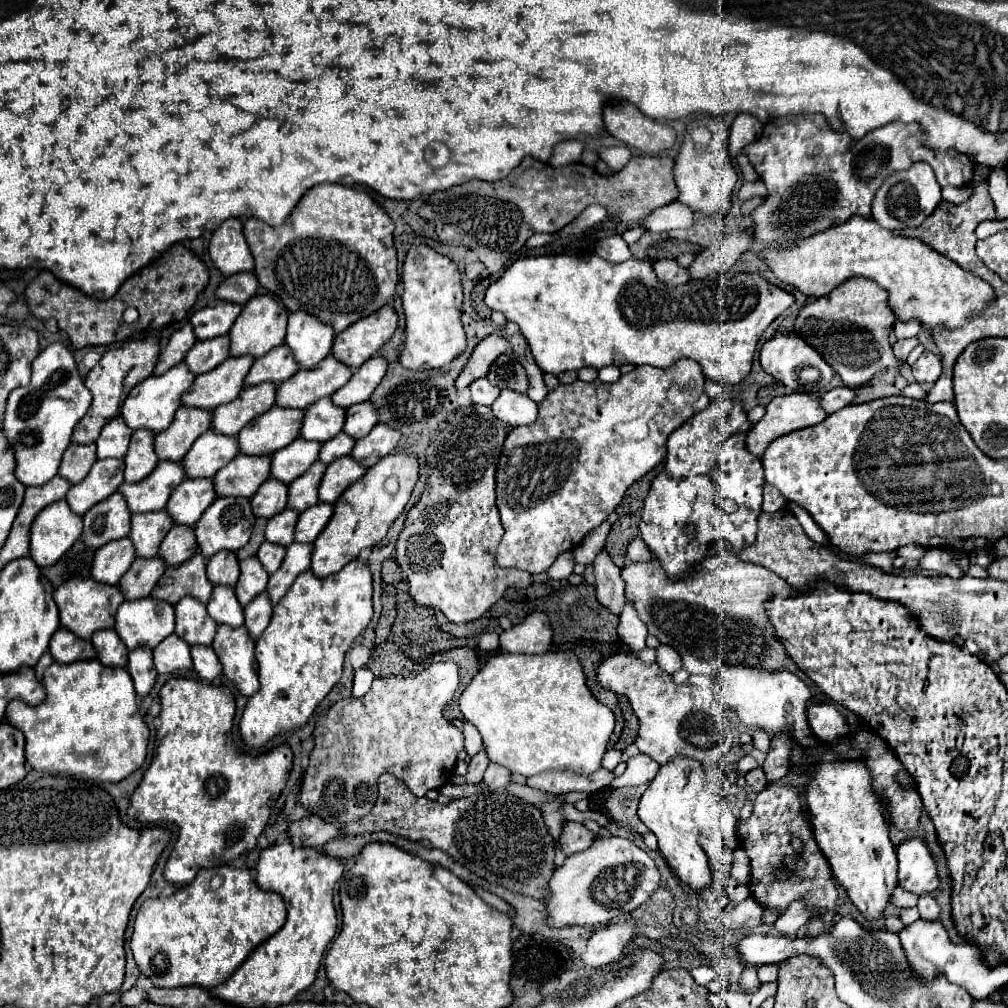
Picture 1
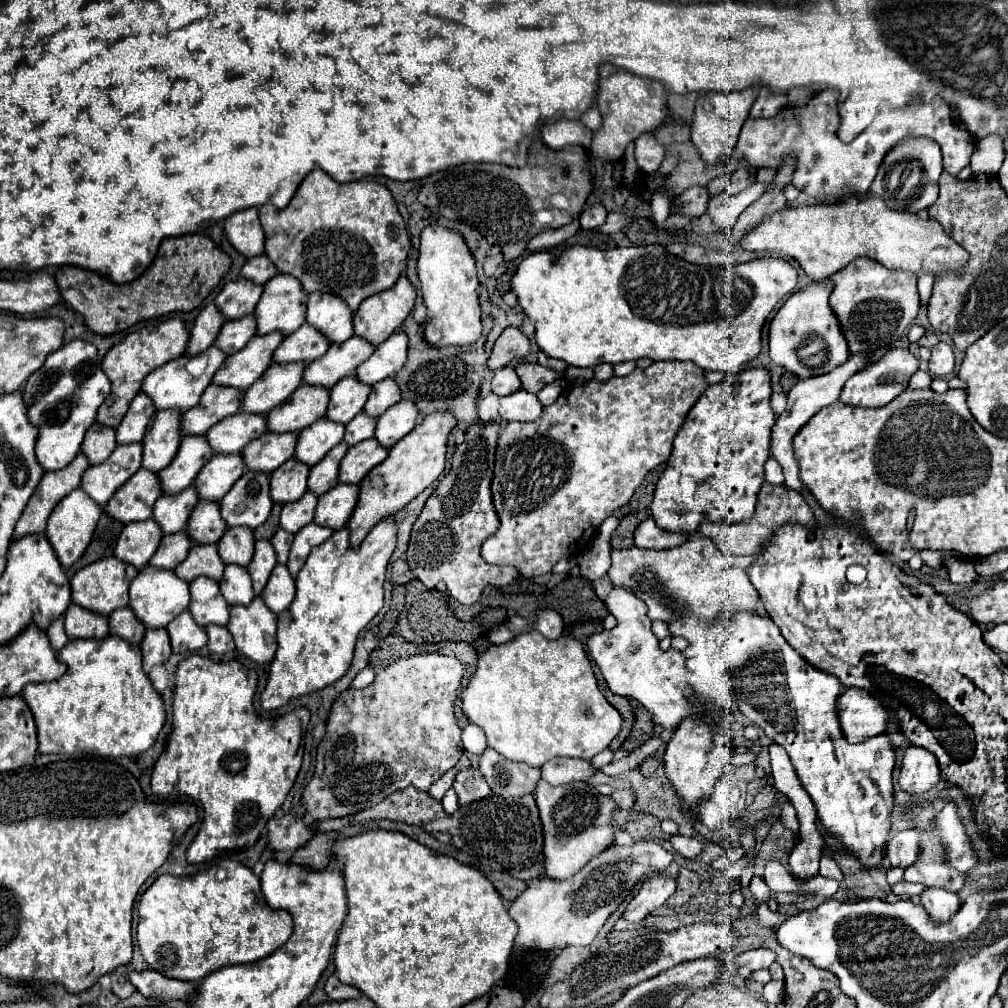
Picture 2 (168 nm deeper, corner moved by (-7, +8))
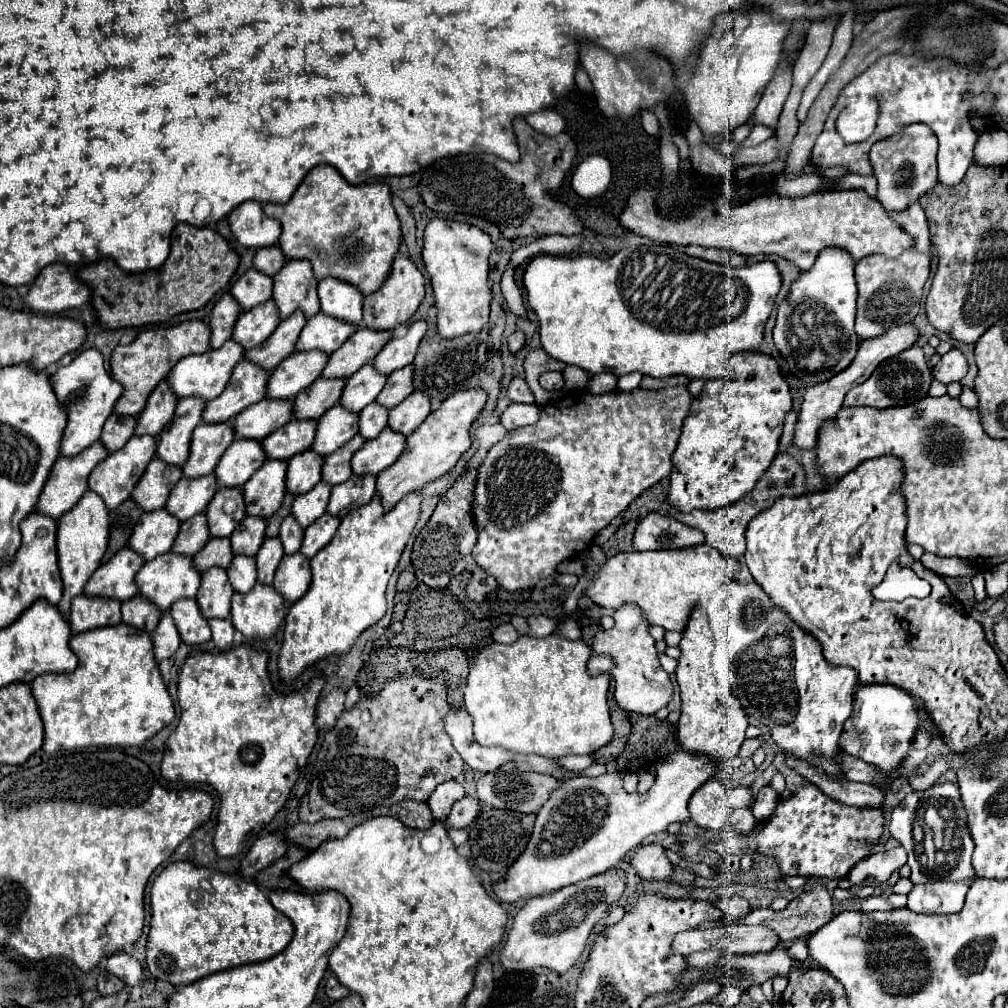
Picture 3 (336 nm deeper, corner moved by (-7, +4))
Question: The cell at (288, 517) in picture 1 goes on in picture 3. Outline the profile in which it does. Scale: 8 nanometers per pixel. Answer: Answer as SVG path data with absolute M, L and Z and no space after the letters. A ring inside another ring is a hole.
M319 481L311 491L295 497L293 515L301 523L303 529L327 511L329 495L331 495L331 485L327 485L325 481Z

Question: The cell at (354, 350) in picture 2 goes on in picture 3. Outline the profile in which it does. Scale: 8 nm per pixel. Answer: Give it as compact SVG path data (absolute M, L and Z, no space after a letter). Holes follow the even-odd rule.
M357 329L337 351L329 355L329 363L323 369L323 377L341 377L349 379L365 363L373 361L383 345L391 339L393 331L375 331L375 329Z

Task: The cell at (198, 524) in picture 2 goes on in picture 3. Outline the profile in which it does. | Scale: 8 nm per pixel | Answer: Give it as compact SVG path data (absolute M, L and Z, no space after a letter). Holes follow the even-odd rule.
M219 489L211 501L211 505L207 507L207 523L209 523L209 531L213 537L229 537L235 527L239 525L239 521L245 517L245 507L241 505L233 515L223 511L223 503L227 499L237 499L239 503L243 501L243 489Z

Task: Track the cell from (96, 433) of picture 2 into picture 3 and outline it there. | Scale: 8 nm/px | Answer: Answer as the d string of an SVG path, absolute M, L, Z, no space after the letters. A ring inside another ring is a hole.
M111 415L103 427L101 441L105 443L107 451L117 451L121 449L133 435L135 435L135 425L137 417L121 417L121 415Z

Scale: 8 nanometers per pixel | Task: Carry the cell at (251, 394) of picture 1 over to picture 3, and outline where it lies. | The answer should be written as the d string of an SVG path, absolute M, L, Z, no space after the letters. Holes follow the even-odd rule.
M297 351L289 355L269 377L269 399L293 399L299 391L307 389L317 377L321 377L329 355L323 351Z

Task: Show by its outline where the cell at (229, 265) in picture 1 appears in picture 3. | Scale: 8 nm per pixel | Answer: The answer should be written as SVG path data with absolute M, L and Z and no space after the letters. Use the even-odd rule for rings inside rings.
M245 201L229 213L229 225L241 245L261 249L275 245L281 235L279 221L265 217L261 203Z

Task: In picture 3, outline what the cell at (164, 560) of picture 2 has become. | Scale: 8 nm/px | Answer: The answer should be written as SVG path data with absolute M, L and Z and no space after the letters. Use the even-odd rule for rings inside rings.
M197 513L195 517L191 517L191 521L181 523L181 531L175 539L173 549L175 549L175 553L193 557L199 549L205 547L207 541L209 541L207 517L205 517L205 513Z

